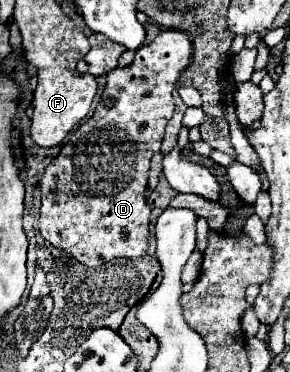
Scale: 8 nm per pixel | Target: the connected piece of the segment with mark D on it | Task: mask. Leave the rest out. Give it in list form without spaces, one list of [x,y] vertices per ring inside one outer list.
[[[163,29],[153,43],[135,51],[135,61],[129,67],[117,67],[107,75],[103,103],[95,115],[79,129],[71,131],[61,145],[61,153],[47,165],[41,179],[41,219],[39,231],[45,241],[57,245],[67,257],[85,267],[99,267],[115,257],[137,259],[147,251],[149,241],[149,207],[145,201],[149,161],[155,151],[161,151],[165,125],[173,115],[173,89],[181,71],[191,61],[191,41],[187,33]]]

